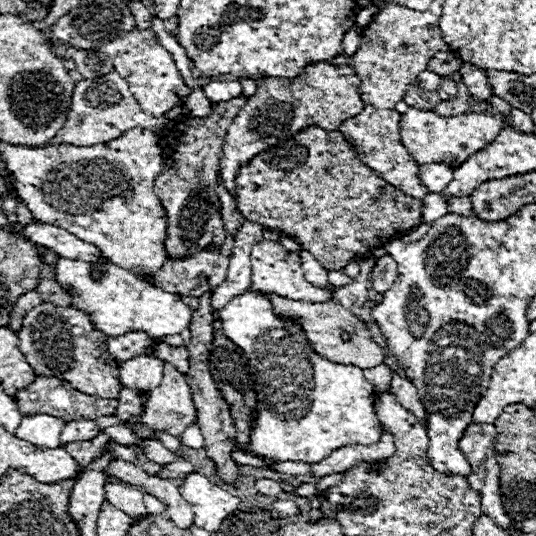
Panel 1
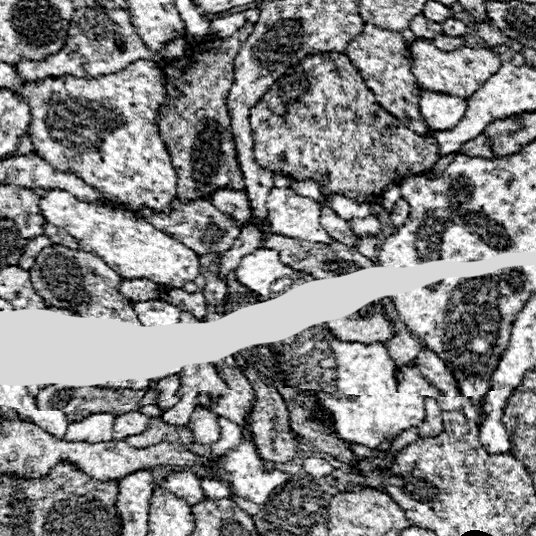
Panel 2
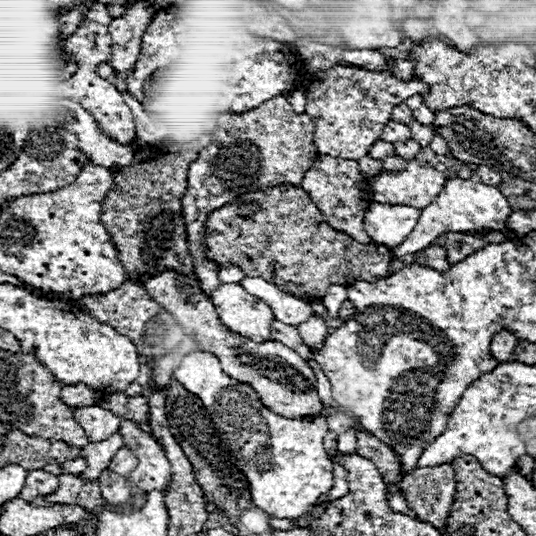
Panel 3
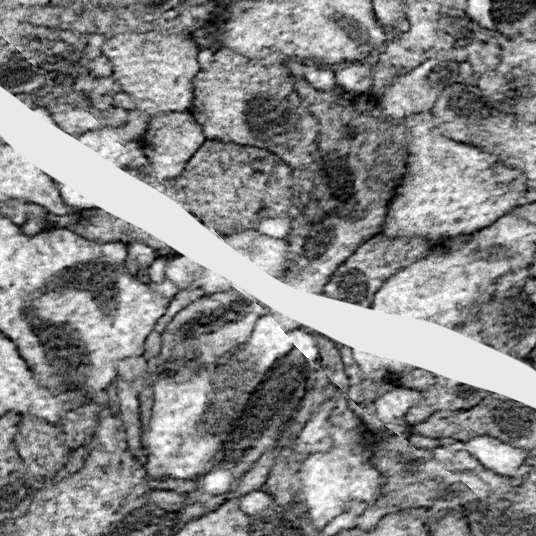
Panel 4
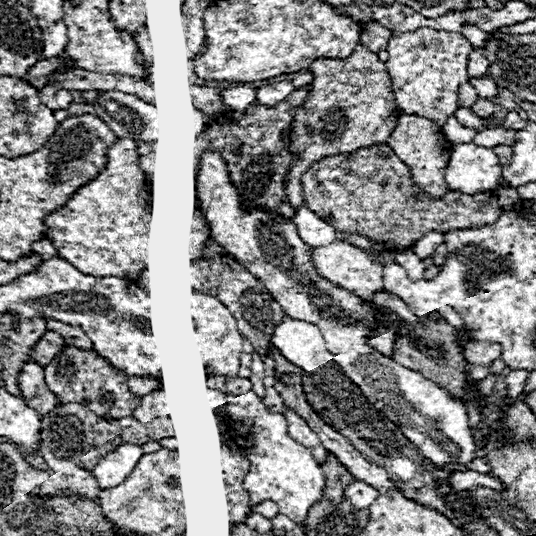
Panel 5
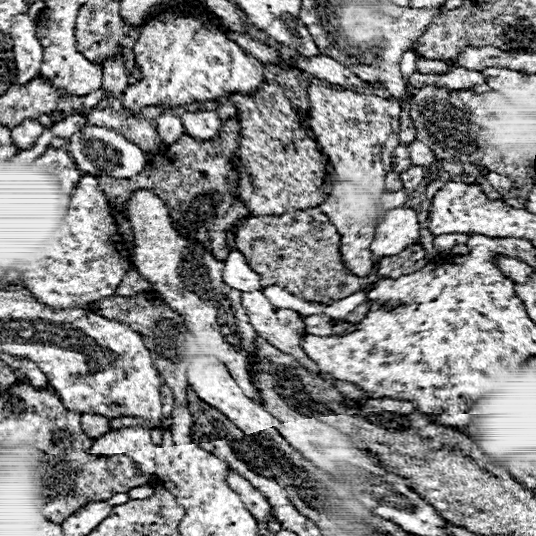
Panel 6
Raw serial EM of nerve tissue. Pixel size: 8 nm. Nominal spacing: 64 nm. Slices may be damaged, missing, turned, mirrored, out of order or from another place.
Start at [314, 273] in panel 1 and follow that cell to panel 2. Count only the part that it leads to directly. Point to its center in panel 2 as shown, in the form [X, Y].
[337, 227]

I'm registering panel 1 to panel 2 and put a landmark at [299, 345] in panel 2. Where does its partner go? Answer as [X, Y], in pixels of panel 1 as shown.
[278, 366]

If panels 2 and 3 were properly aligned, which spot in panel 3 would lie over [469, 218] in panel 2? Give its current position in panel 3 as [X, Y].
[412, 324]

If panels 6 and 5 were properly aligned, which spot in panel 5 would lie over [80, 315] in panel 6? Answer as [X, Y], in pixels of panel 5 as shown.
[123, 286]

